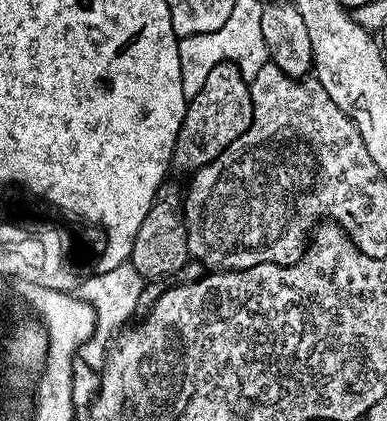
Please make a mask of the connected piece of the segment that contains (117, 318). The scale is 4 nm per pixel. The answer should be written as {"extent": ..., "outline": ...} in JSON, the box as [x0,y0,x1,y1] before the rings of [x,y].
{"extent":[76,262,145,371],"outline":[[[130,262],[114,267],[111,271],[93,272],[92,276],[85,276],[81,280],[76,295],[81,301],[93,307],[95,320],[93,335],[78,349],[77,358],[81,364],[83,362],[94,371],[100,371],[103,368],[113,339],[121,328],[132,319],[130,317],[134,311],[137,312],[139,308],[140,293],[145,284],[145,279],[137,273]]]}

